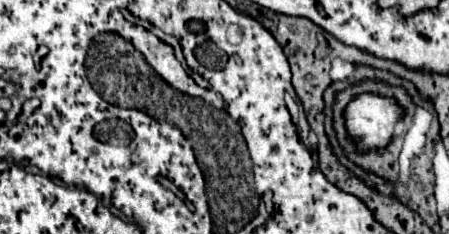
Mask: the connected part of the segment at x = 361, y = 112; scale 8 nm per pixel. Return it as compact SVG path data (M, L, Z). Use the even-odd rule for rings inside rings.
M362 94L346 108L346 128L352 134L352 138L358 140L360 150L382 148L390 142L394 134L394 124L400 120L400 116L402 116L402 110L392 100L372 96L372 94Z

